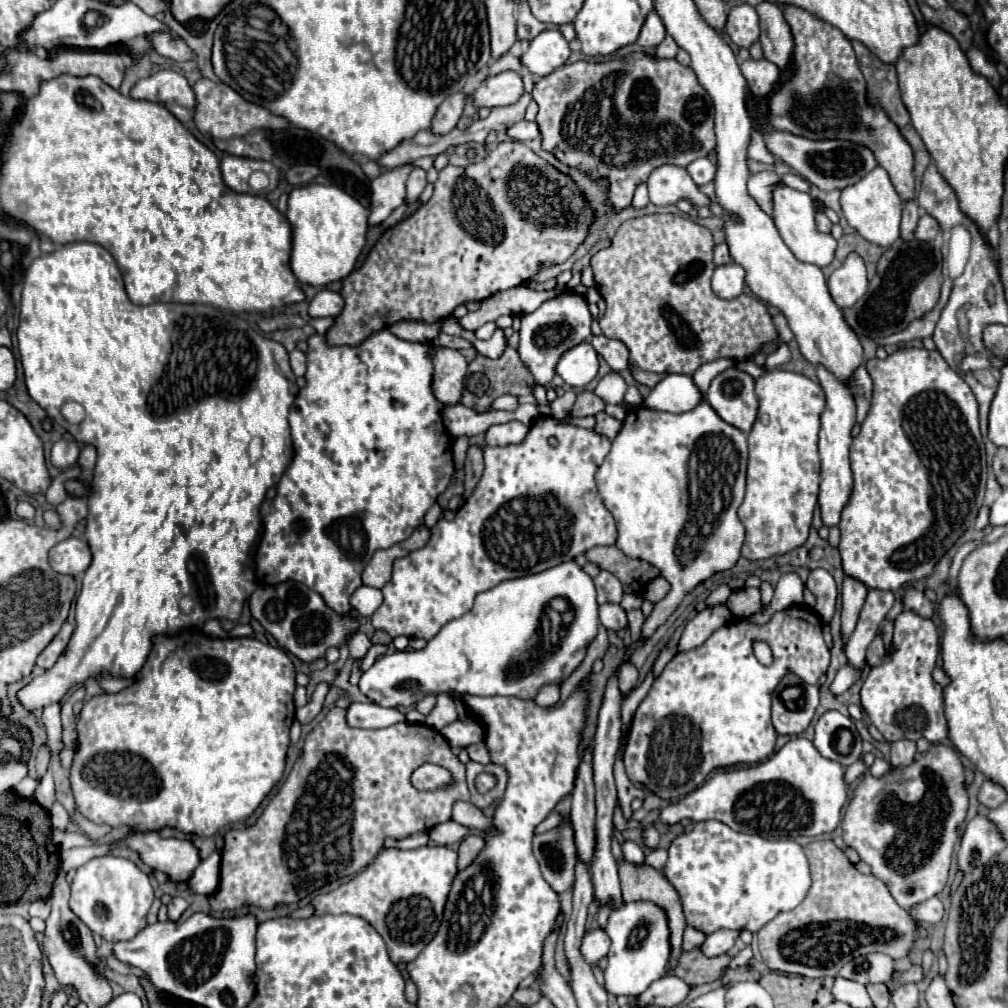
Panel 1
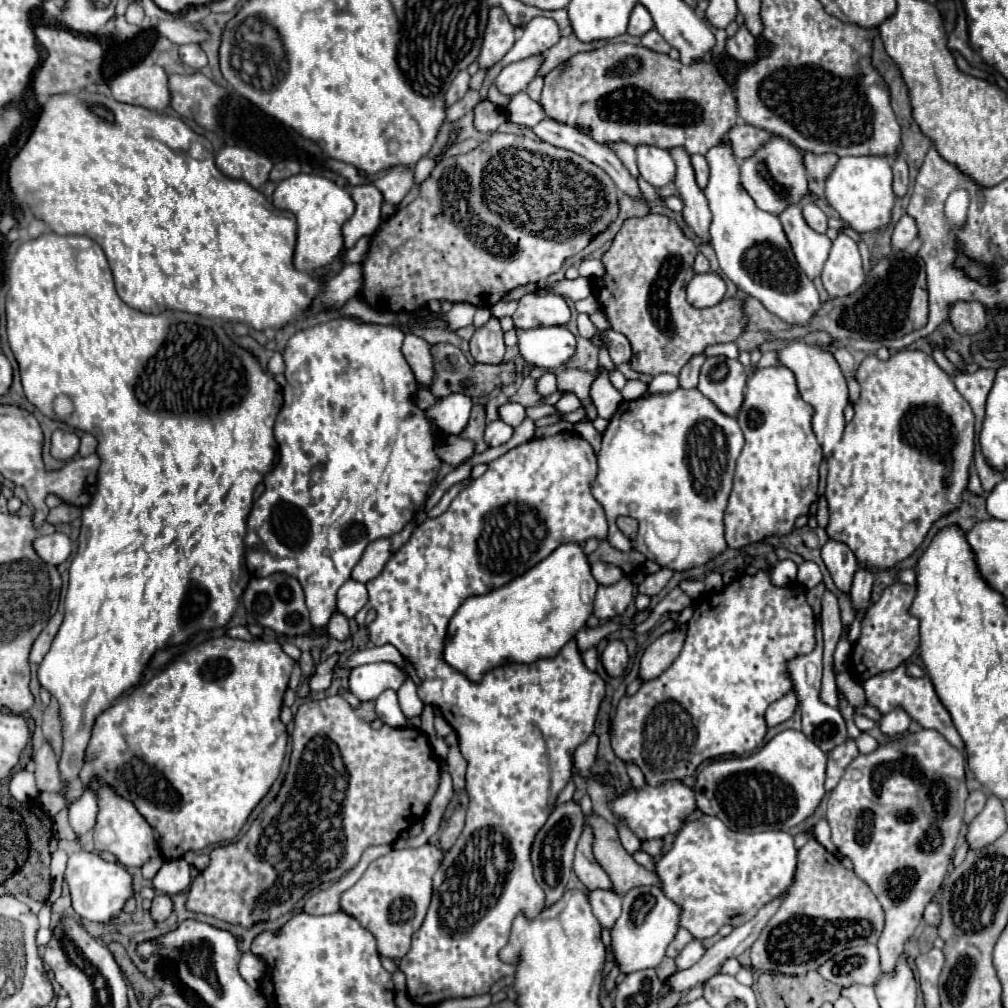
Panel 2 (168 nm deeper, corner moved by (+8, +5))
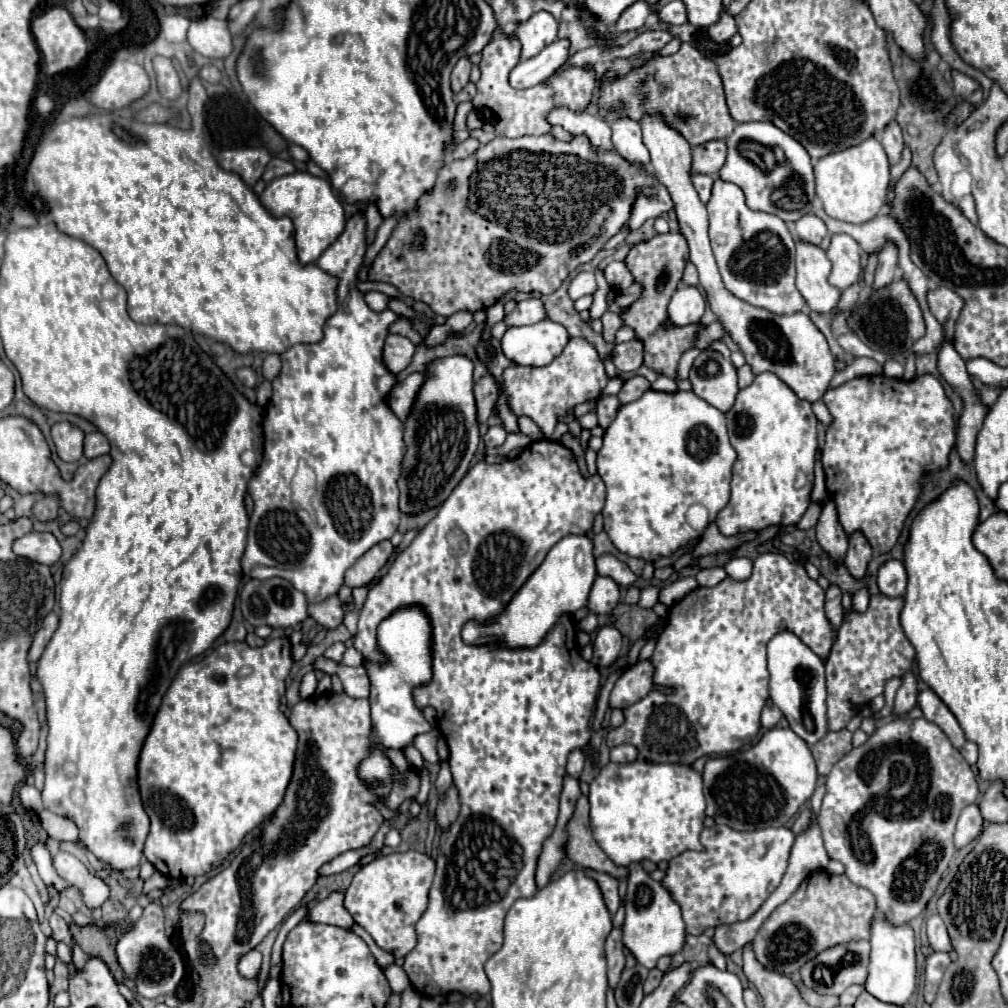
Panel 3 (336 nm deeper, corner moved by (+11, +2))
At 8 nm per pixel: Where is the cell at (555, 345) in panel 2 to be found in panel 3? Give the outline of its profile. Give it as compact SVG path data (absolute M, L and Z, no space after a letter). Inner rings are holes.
M540 320L532 326L512 326L502 338L502 352L520 366L546 366L566 346L568 332L562 324Z

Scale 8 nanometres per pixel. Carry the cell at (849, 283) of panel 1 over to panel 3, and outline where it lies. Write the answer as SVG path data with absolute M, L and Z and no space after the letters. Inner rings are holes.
M834 234L826 254L832 262L832 272L828 278L830 284L834 284L838 290L846 290L860 280L860 244L852 236Z

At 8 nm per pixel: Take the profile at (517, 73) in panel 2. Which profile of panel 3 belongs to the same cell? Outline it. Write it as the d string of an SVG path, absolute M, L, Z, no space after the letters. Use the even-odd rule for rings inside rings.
M556 40L540 54L528 58L526 62L518 62L510 72L510 86L524 90L544 82L568 60L568 46L568 40Z

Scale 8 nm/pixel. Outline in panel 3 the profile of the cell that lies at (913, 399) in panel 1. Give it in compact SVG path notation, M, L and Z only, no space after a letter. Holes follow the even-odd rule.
M882 374L858 376L838 388L830 388L822 400L834 416L834 422L826 432L822 466L826 490L838 510L838 522L848 536L850 532L862 532L874 552L886 554L896 544L910 510L914 510L922 494L922 476L948 466L948 456L956 446L958 432L954 406L948 400L940 380L932 374L916 376L910 382L900 380L898 384L896 378L886 378Z

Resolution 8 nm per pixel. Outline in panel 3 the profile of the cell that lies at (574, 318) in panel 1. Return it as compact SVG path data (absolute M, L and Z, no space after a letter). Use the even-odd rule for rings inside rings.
M528 298L524 302L518 302L514 312L510 316L506 316L504 322L508 326L528 326L528 324L536 324L544 318L546 318L546 308L544 308L542 300L540 298Z

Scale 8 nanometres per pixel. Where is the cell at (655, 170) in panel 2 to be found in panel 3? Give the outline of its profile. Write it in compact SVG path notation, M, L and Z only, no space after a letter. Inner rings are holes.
M630 118L616 120L612 124L612 142L616 152L624 158L630 160L630 164L650 164L650 154L646 152L644 140L642 140L642 128L638 122L632 122Z

